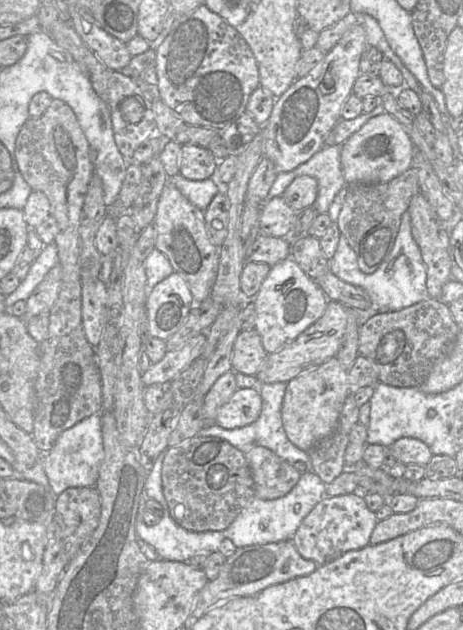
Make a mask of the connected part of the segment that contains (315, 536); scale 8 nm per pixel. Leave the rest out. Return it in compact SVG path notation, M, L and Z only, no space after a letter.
M361 492L324 497L302 520L291 540L302 557L322 565L347 551L369 545L377 523L375 513L368 509Z

